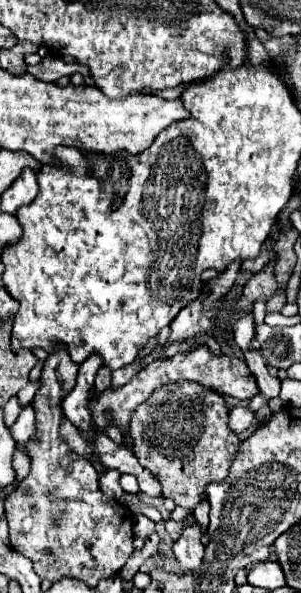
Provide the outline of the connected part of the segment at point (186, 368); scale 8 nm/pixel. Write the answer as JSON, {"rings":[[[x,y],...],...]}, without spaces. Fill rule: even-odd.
{"rings":[[[197,345],[189,353],[177,353],[175,357],[169,357],[169,359],[157,359],[157,361],[149,363],[145,369],[141,369],[127,385],[117,387],[117,389],[109,387],[103,393],[99,393],[97,397],[93,397],[89,401],[89,409],[91,409],[91,419],[93,419],[95,429],[105,431],[109,425],[115,425],[123,435],[129,435],[129,421],[131,421],[133,411],[141,403],[145,403],[155,389],[169,385],[169,383],[177,383],[181,379],[195,381],[195,383],[203,385],[205,389],[211,389],[211,391],[217,391],[221,395],[229,395],[229,397],[235,397],[241,401],[251,399],[259,393],[255,377],[251,377],[245,361],[241,361],[237,357],[229,357],[225,353],[213,355],[207,345]],[[107,411],[113,413],[113,419],[107,419]]]}

